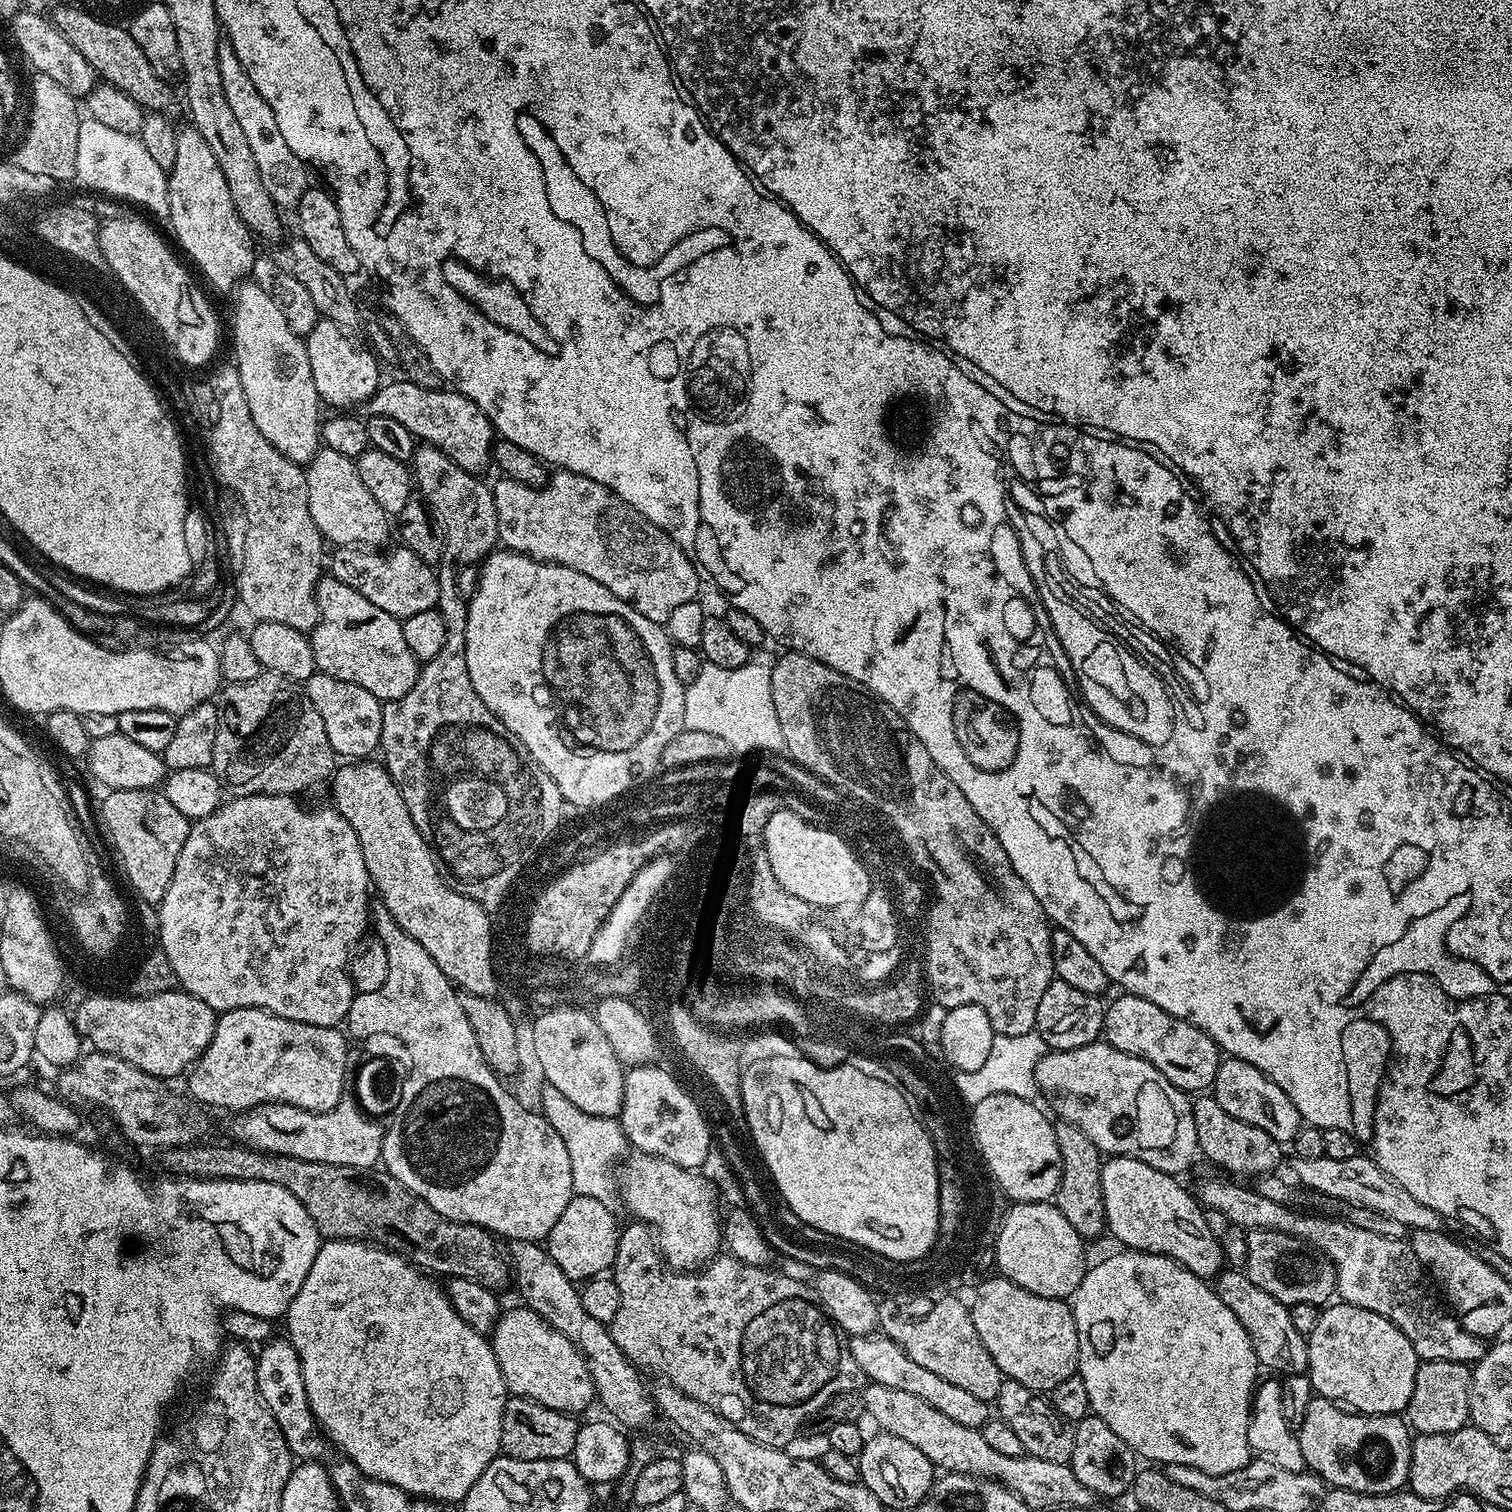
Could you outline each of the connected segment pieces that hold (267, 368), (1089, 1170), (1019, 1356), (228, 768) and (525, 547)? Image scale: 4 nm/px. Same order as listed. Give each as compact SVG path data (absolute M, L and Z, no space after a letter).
M244 282L235 289L236 313L232 316L232 344L236 347L234 363L243 373L250 414L258 434L273 444L290 462L307 466L320 453L322 401L314 390L310 374L310 354L305 337L294 334L271 291L260 284Z
M1060 1120L1055 1125L1058 1138L1058 1154L1062 1154L1062 1178L1058 1182L1058 1190L1054 1197L1057 1210L1078 1230L1078 1234L1085 1238L1105 1235L1106 1232L1106 1206L1102 1198L1102 1174L1100 1166L1102 1153L1078 1126L1069 1120Z
M999 1274L981 1280L974 1295L970 1300L974 1330L1004 1377L1022 1382L1031 1392L1050 1394L1058 1382L1077 1375L1078 1330L1065 1301L1030 1294Z
M264 672L250 682L225 683L218 700L220 717L211 771L227 787L229 784L245 796L291 796L324 779L325 783L335 773L336 751L330 746L330 738L326 738L326 726L322 726L314 702L299 683Z
M556 470L541 488L500 478L491 490L498 510L499 543L507 551L570 566L602 582L610 594L661 626L667 625L675 608L697 599L701 573L694 561L654 522L642 518L606 486L582 474Z

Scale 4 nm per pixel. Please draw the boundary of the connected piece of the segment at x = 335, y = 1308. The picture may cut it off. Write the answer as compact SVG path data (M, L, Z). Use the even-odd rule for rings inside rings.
M324 1240L314 1258L314 1266L310 1266L310 1274L306 1274L306 1282L302 1282L302 1290L294 1294L294 1302L290 1302L288 1307L286 1336L291 1340L294 1350L298 1350L310 1410L320 1425L320 1431L324 1433L324 1439L335 1451L336 1448L340 1451L337 1453L341 1457L358 1466L362 1474L384 1484L398 1486L412 1496L437 1502L460 1502L470 1490L470 1486L474 1486L474 1482L482 1478L486 1466L490 1466L490 1462L501 1455L502 1414L510 1393L491 1343L466 1322L462 1322L462 1318L458 1318L458 1310L454 1310L454 1306L449 1302L447 1291L441 1285L439 1288L431 1278L433 1279L431 1275L425 1274L412 1261L404 1259L397 1252L388 1252L371 1242Z

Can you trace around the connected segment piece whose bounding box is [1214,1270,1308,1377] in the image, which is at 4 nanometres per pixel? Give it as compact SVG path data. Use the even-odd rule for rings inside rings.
M1224 1270L1215 1277L1214 1287L1218 1298L1234 1313L1234 1318L1242 1322L1242 1330L1254 1346L1257 1365L1261 1369L1269 1368L1269 1373L1285 1376L1299 1376L1308 1370L1308 1342L1305 1336L1298 1334L1294 1322L1290 1322L1289 1305L1278 1302L1266 1290L1250 1282L1247 1271ZM1280 1372L1280 1373L1276 1373Z

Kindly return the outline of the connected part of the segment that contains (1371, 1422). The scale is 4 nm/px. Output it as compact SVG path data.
M1313 1395L1298 1424L1307 1467L1325 1485L1371 1496L1398 1492L1407 1485L1412 1436L1409 1425L1399 1415L1365 1416L1355 1410L1345 1410L1324 1396Z

